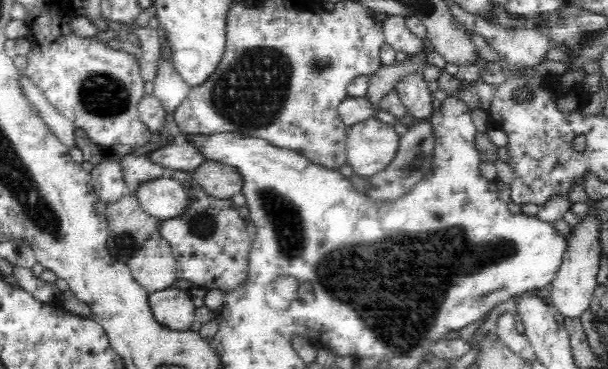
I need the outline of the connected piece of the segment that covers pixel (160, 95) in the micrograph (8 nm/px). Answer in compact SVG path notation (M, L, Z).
M161 51L152 83L153 94L161 101L166 111L175 111L191 90L191 87L175 71L175 67L161 55Z

